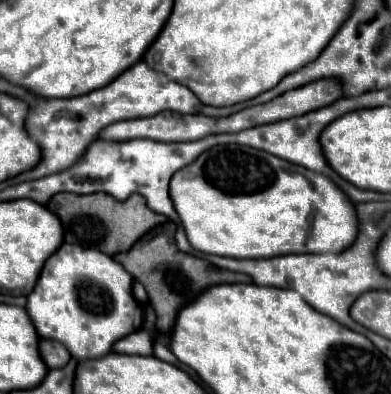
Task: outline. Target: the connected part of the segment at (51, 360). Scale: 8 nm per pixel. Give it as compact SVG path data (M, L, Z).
M40 339L38 349L40 349L40 357L42 357L42 361L46 363L48 369L60 369L62 365L66 365L70 361L68 349L58 341Z

